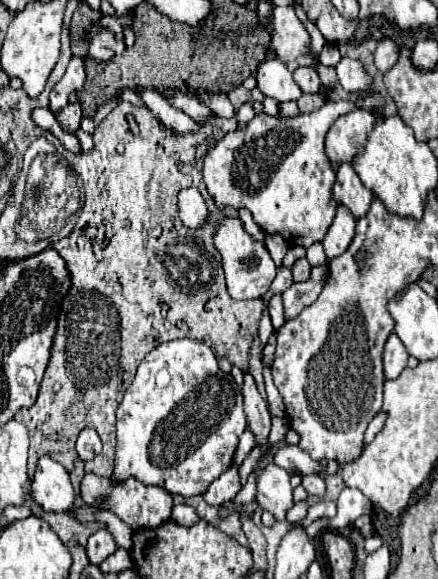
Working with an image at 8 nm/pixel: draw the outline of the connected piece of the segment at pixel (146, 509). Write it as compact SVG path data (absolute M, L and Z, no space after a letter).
M87 472L81 480L81 498L89 506L111 510L133 530L137 528L157 528L171 518L173 496L161 486L145 486L137 478L127 478L125 482L113 482L113 478L103 478Z

